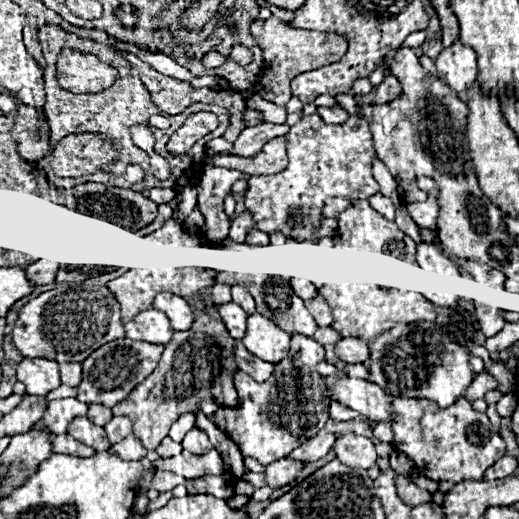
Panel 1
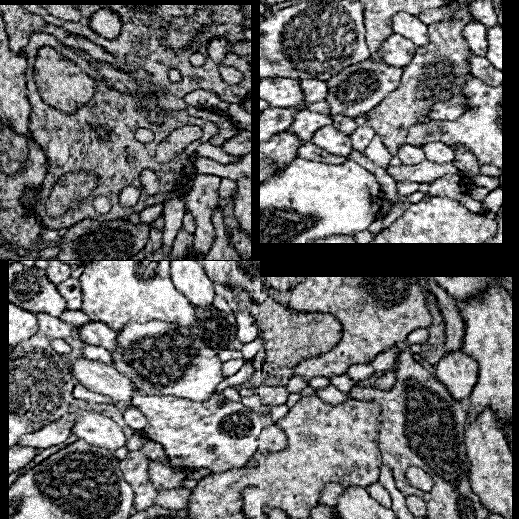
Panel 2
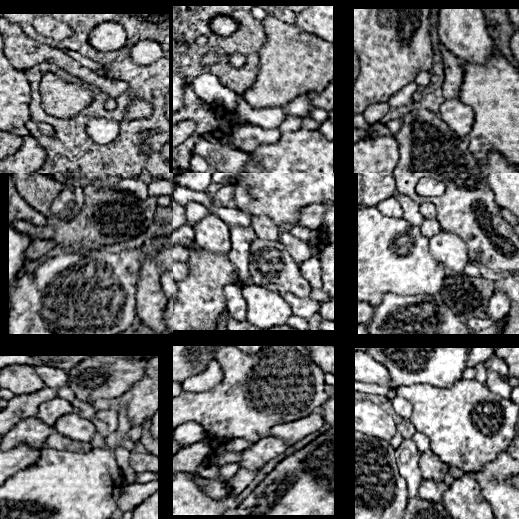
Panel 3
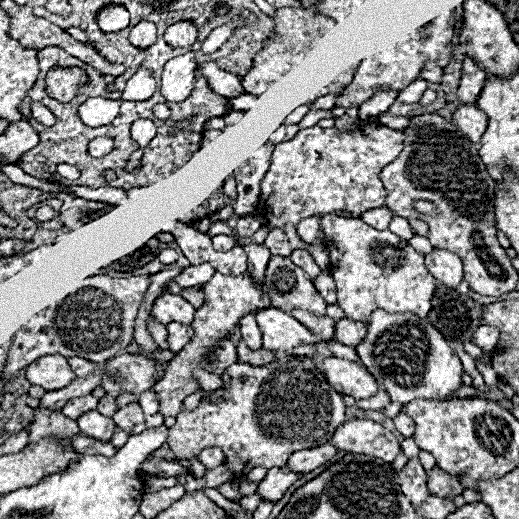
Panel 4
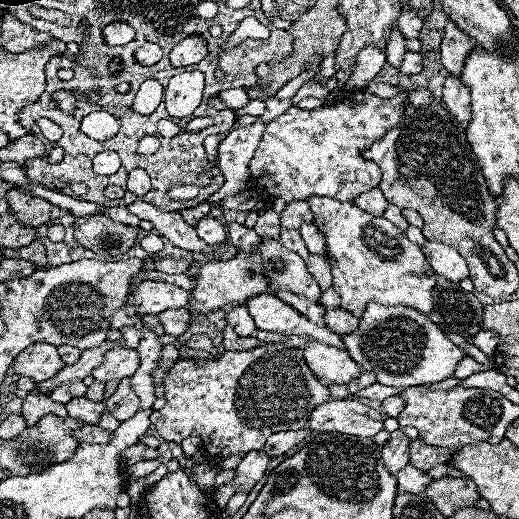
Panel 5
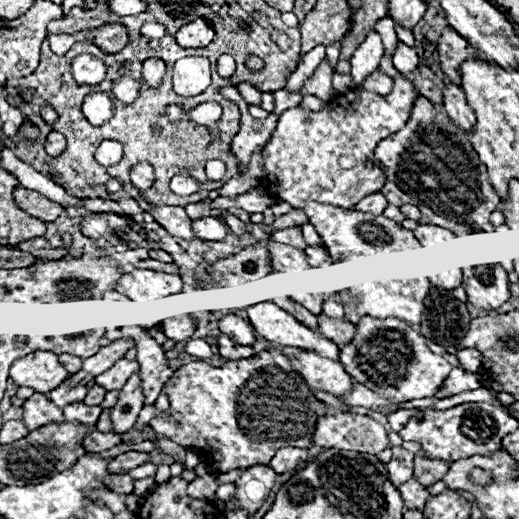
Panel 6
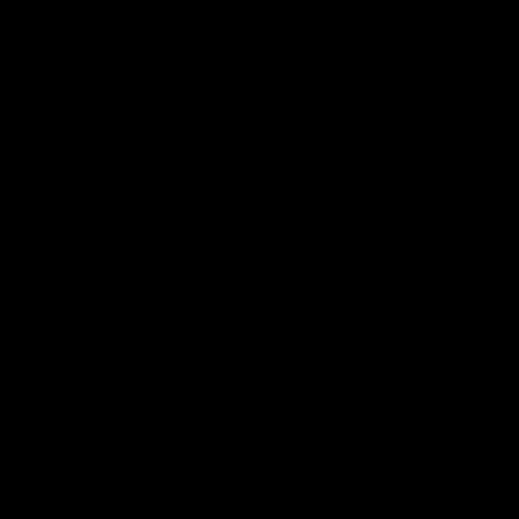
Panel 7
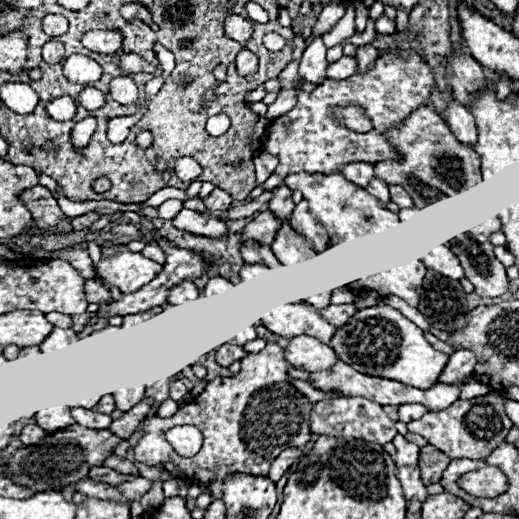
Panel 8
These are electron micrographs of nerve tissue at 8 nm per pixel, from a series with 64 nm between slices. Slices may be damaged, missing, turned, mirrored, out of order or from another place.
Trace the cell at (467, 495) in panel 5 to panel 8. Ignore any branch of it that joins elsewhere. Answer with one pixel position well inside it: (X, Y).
(440, 510)

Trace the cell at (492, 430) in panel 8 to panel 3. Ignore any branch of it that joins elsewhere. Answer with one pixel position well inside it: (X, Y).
(466, 425)

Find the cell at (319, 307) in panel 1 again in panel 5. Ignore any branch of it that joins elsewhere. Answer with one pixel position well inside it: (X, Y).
(319, 265)

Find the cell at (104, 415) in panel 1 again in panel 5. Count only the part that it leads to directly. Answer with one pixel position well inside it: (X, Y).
(96, 390)

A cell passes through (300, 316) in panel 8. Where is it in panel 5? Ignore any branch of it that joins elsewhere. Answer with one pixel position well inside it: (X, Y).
(270, 315)

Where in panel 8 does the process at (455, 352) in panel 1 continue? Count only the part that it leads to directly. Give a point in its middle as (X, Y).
(379, 340)

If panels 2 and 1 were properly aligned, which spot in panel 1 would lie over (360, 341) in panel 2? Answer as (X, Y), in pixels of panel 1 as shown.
(367, 51)

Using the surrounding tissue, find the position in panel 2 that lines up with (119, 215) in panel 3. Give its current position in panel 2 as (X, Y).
(107, 245)

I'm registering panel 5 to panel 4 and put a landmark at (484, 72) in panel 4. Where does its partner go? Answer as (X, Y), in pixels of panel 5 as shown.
(466, 31)

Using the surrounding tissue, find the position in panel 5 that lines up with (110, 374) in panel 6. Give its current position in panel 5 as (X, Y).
(111, 366)

